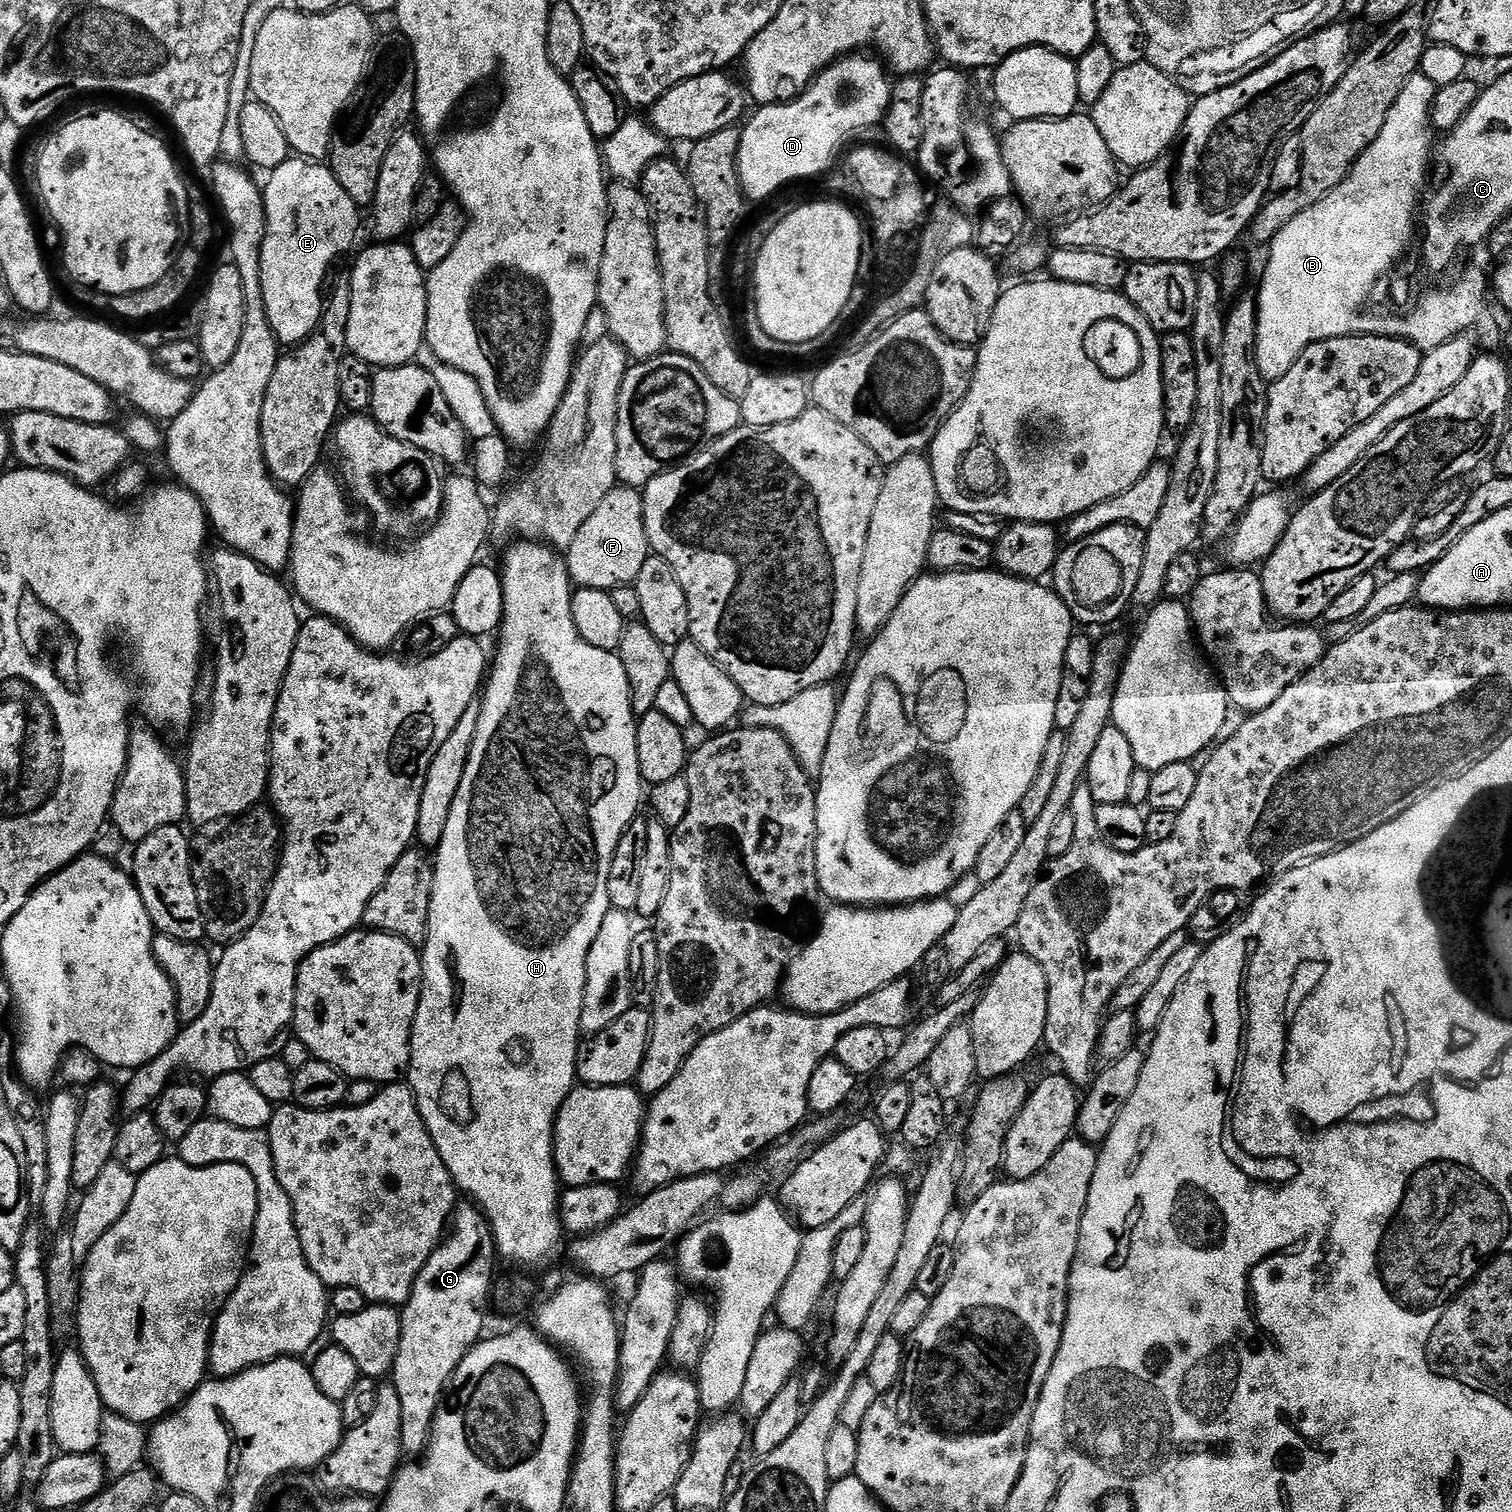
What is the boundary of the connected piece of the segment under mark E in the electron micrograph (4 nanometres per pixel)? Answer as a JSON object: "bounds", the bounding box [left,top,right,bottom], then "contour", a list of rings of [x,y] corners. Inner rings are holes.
{"bounds":[260,158,361,346],"contour":[[[290,158],[267,176],[268,185],[265,183],[262,188],[264,217],[268,220],[260,259],[262,294],[277,341],[295,346],[318,326],[326,303],[324,279],[332,263],[351,250],[360,228],[361,209],[342,190],[327,163]]]}

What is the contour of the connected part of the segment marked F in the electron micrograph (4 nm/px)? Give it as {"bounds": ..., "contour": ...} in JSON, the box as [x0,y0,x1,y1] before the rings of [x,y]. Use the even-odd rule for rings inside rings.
{"bounds":[566,487,650,592],"contour":[[[621,487],[602,498],[594,514],[582,522],[578,534],[574,534],[566,549],[568,573],[577,589],[592,588],[608,592],[623,584],[635,585],[650,555],[648,531],[644,525],[646,500],[640,496],[643,495],[635,488]]]}

